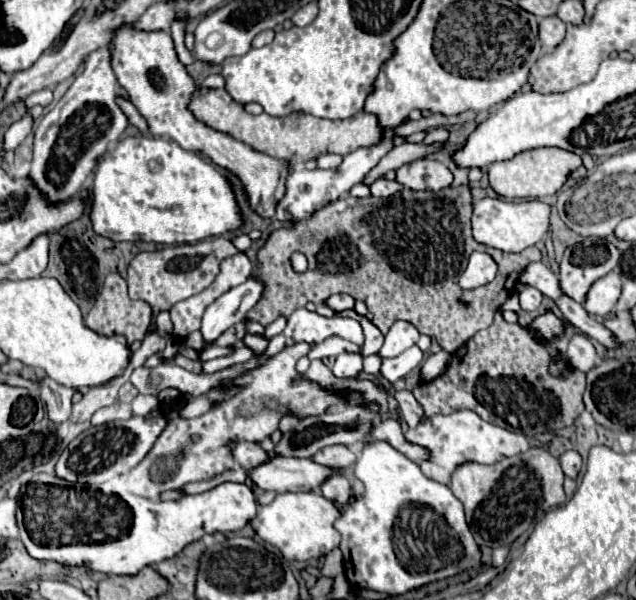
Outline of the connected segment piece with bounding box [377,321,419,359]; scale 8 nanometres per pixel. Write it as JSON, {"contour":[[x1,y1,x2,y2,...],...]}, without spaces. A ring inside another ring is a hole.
{"contour":[[397,321,389,333,385,335,385,343,381,347,381,351,377,353,381,359,385,357,397,357,399,353,403,353,405,349,409,349,411,345,415,345,419,339,419,331,405,321]]}

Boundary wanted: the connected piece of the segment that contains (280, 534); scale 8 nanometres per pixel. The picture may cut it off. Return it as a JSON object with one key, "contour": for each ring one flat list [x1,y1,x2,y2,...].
{"contour":[[315,491,307,493,279,493,273,503,259,507,255,519,251,521,255,533,275,545,287,559,291,561,307,561,315,557,327,555,331,549,339,547,341,535,333,527,335,519,339,517,339,509,335,507,333,501,325,499,323,495]]}

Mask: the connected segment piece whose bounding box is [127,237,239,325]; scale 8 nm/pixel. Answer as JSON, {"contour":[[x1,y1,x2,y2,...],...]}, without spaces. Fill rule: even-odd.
{"contour":[[213,237,197,243,185,243,185,245,175,245,175,247,165,247,159,251,151,253,139,253,135,255,133,263,129,265,129,297,131,299,141,299,151,305,153,309,153,319,151,323,155,325,155,319,161,311,171,311,171,307,179,301,185,301,203,289,207,289,213,279,219,273,219,265,223,259,237,255,237,247,233,245,231,239,227,237]]}

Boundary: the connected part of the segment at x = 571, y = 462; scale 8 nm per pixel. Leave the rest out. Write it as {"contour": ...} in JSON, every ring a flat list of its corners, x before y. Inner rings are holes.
{"contour":[[565,451,565,453,559,457,559,461,561,461,561,467,563,467,563,473,565,473,567,477,571,477,571,479,577,479,577,475,579,475,579,471,581,471,581,467,583,467,581,455,579,455,577,451]]}

